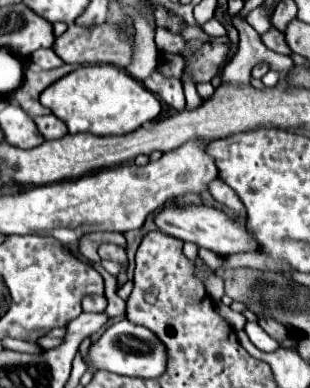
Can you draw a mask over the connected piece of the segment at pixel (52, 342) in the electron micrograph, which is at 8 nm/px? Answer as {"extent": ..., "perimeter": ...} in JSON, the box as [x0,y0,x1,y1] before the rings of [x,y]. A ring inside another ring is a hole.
{"extent":[38,329,64,351],"perimeter":[[[54,329],[50,331],[50,335],[42,335],[42,339],[38,339],[38,345],[48,351],[48,349],[54,349],[62,343],[62,337],[64,337],[64,329]]]}

